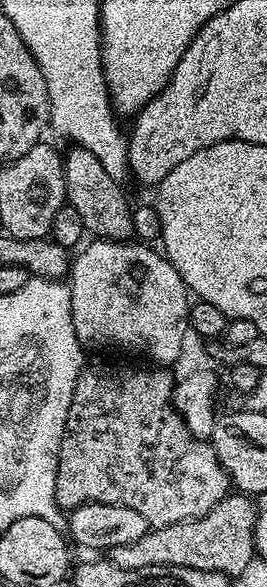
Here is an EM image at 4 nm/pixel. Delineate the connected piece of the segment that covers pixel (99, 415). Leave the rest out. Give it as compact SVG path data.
M87 367L77 379L57 463L55 502L60 510L70 511L90 501L117 503L133 507L133 511L145 515L148 526L160 529L182 521L198 521L232 492L231 476L221 467L211 444L192 435L173 404L176 378L171 378L166 368L147 368L151 369Z

